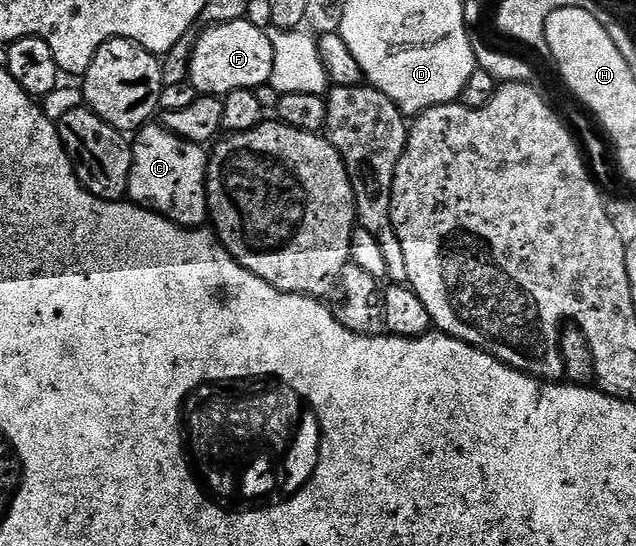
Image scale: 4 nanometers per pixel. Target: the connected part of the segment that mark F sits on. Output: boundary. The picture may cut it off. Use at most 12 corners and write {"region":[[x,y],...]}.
{"region":[[214,24],[187,61],[201,95],[270,84],[270,34]]}

